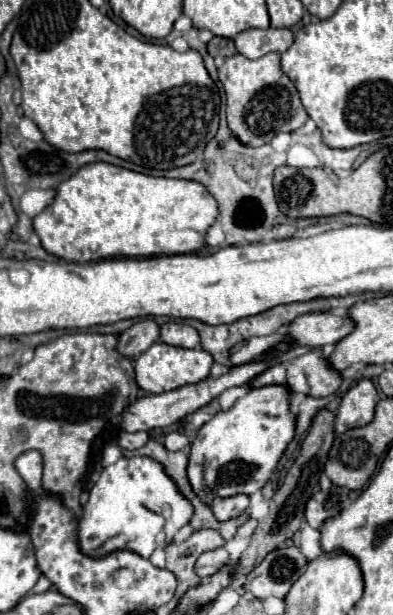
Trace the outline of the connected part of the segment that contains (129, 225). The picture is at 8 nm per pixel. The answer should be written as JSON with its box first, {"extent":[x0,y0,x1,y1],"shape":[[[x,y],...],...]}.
{"extent":[33,163,219,263],"shape":[[[89,163],[57,187],[55,201],[33,219],[33,227],[41,237],[41,245],[51,255],[75,263],[89,263],[115,257],[197,253],[207,245],[205,235],[217,217],[219,205],[215,197],[197,181],[151,177],[111,163]]]}

